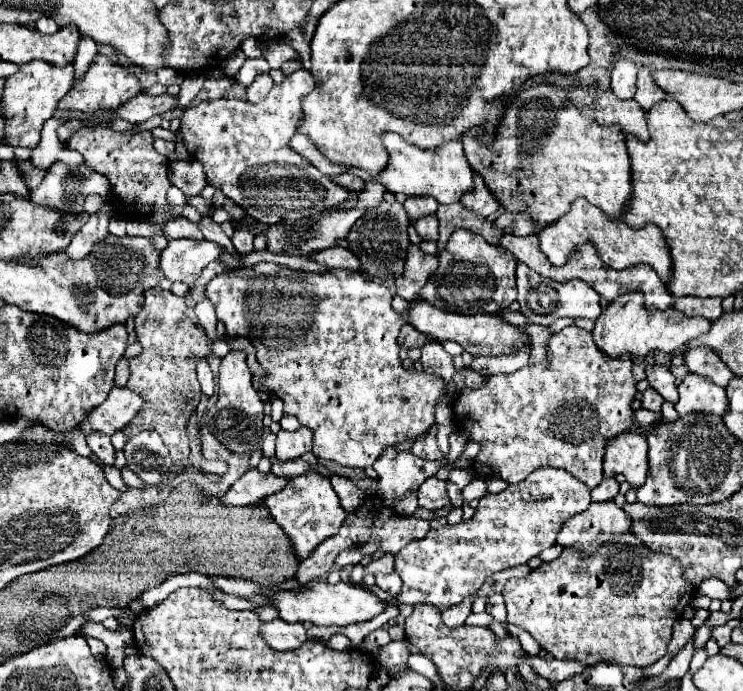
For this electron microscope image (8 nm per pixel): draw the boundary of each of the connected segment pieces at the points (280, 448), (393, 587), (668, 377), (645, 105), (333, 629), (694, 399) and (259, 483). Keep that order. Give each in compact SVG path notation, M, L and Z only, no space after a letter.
M301 426L295 432L287 432L281 430L277 434L277 460L289 460L289 458L299 458L305 452L311 450L311 442L313 442L313 432L305 426Z
M393 572L393 574L377 574L375 576L375 584L381 588L381 590L385 590L385 592L389 592L391 596L395 596L397 592L399 592L399 588L401 588L401 578Z
M653 362L653 364L645 364L645 372L651 388L655 388L669 402L677 400L677 386L673 374L669 372L669 366Z
M647 66L639 68L639 78L637 78L637 92L635 92L635 100L639 102L639 106L643 110L649 110L653 104L657 104L657 100L665 98L665 92L657 86L655 78L651 76L653 70Z
M309 626L307 628L307 638L309 640L323 640L323 642L327 642L333 634L337 634L341 628L339 626Z
M689 372L685 380L679 384L679 400L675 404L679 416L691 412L709 412L723 416L725 408L727 408L725 388L717 386L707 376Z
M257 468L245 472L221 498L227 506L249 506L263 502L267 496L279 492L287 484L289 476L275 476L271 472L263 474Z

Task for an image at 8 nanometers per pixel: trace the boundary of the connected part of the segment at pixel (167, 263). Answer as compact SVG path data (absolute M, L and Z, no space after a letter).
M171 240L169 246L163 250L161 254L161 270L165 274L165 278L169 278L171 282L183 282L187 286L193 286L197 282L197 278L201 276L201 270L209 264L219 260L219 256L223 254L223 246L209 242L209 240Z

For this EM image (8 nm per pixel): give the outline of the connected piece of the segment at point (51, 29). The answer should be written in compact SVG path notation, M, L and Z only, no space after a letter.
M49 16L39 18L39 20L37 20L37 24L35 24L35 28L37 28L39 32L43 32L43 34L55 34L55 32L59 30L57 22L55 22L53 18L49 18Z

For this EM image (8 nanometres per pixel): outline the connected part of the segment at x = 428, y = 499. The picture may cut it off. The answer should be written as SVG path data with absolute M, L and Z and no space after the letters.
M427 478L421 488L419 488L419 506L429 508L429 510L439 510L449 506L449 496L447 496L447 482L439 478Z

